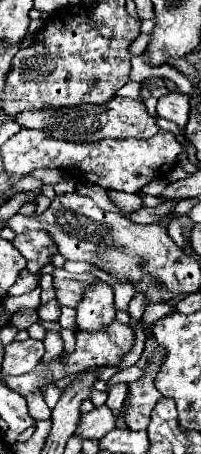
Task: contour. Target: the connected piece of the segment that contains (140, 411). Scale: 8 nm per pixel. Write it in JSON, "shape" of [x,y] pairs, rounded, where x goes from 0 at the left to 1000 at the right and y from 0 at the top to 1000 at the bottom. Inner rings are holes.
{"shape":[[[786,764],[726,826],[697,839],[637,848],[647,870],[637,870],[637,901],[627,901],[627,936],[667,949],[697,949],[697,945],[736,941],[746,905],[806,879],[796,861],[766,852],[766,830],[786,822],[806,782],[816,782],[816,773],[806,773],[806,764]]]}

